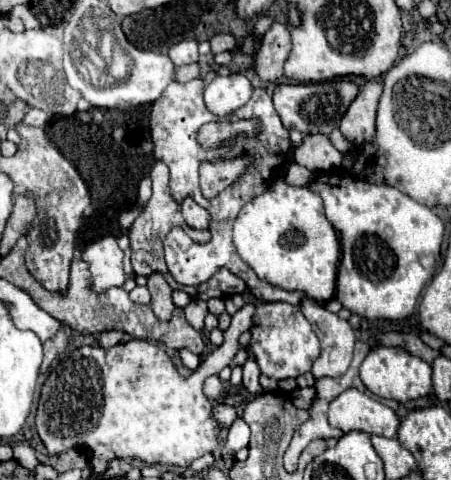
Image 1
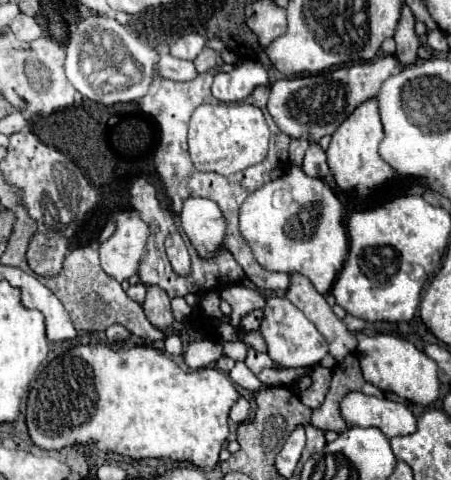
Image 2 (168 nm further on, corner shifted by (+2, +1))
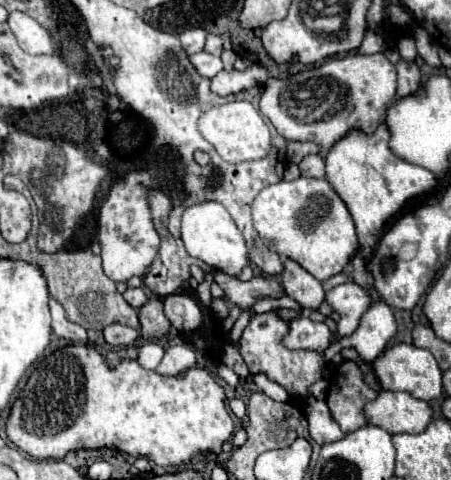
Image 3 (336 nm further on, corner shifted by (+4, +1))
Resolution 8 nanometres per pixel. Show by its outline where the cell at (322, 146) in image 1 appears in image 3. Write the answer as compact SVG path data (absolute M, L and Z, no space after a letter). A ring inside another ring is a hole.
M320 154L304 156L300 162L300 174L306 178L324 178L324 160Z

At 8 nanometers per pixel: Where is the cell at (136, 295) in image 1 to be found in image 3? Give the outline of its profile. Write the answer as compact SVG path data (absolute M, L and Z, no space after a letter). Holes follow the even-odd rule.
M128 288L128 290L124 292L124 300L126 300L130 306L140 308L140 306L144 306L144 302L148 300L148 296L144 294L142 288Z

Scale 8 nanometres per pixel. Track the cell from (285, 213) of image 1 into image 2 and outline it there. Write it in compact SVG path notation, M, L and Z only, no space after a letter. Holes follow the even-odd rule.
M292 166L284 172L284 176L268 182L244 202L240 210L240 232L248 240L256 260L264 268L286 274L300 272L312 280L314 288L320 294L326 294L332 288L336 274L342 270L348 254L348 232L344 218L346 208L340 202L340 198L332 192L332 188L324 184L320 178L310 178L298 166Z

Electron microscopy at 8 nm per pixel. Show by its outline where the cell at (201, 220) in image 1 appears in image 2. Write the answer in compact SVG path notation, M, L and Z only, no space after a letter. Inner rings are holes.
M188 198L180 212L182 228L202 258L214 258L224 250L226 220L214 200Z

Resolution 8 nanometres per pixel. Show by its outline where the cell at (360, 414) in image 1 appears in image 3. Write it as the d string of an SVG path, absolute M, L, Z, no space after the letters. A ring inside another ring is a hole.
M380 392L374 402L366 402L368 424L384 428L388 434L420 434L432 420L432 408L406 392Z

